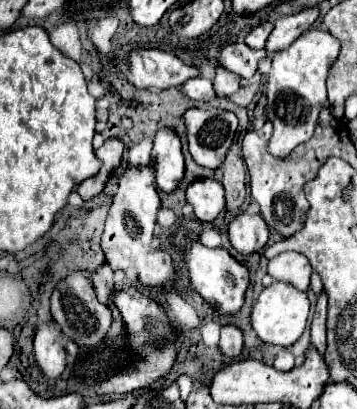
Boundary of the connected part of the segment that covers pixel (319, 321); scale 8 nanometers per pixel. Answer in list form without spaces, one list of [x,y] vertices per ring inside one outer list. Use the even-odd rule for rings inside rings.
[[[326,294],[318,298],[316,312],[312,318],[312,346],[324,356],[326,352]]]

